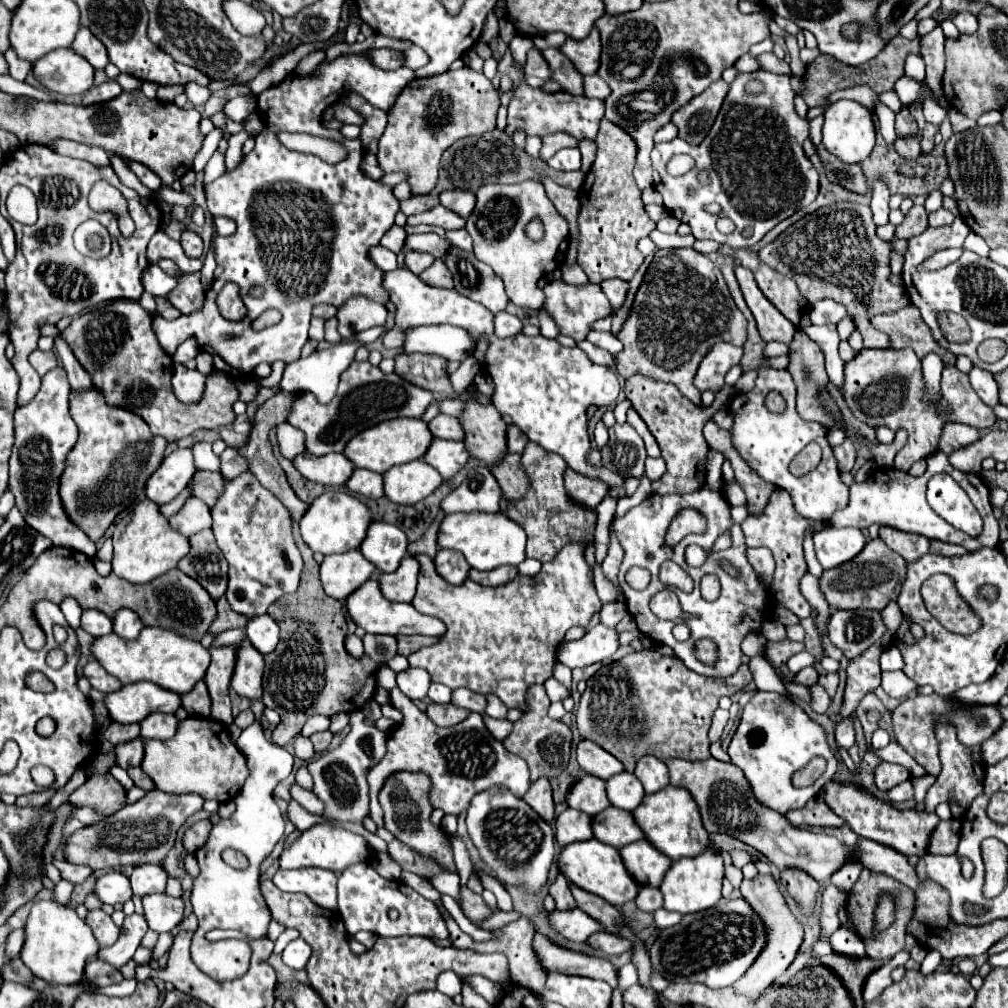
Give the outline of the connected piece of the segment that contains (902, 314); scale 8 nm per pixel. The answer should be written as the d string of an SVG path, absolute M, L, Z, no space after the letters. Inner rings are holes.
M907 304L905 308L893 314L877 314L871 318L873 328L885 332L893 340L893 348L913 348L919 358L929 352L939 354L947 368L955 366L955 356L951 352L939 348L931 336L931 330L923 324L919 316L919 308L915 304Z

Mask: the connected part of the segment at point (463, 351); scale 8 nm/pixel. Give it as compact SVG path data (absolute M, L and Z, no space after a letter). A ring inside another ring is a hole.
M451 324L417 326L405 330L403 350L407 354L423 352L423 354L437 354L447 360L463 362L467 356L473 356L475 340L471 340L471 334L467 330Z

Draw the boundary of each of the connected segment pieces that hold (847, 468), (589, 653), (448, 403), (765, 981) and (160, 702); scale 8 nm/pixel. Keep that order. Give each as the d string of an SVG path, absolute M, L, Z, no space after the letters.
M846 437L846 442L833 449L840 472L850 472L855 464L856 453L851 438Z
M597 624L581 640L563 642L559 646L557 658L567 668L585 668L595 662L603 662L611 658L617 648L619 648L617 632L603 624Z
M443 400L439 402L439 412L441 414L449 414L449 416L459 416L463 410L463 404L457 400Z
M757 874L751 880L743 880L739 890L741 890L741 896L755 910L755 914L761 918L761 922L767 930L767 944L761 950L761 954L757 956L757 960L753 962L753 966L745 972L745 976L741 976L735 984L731 984L731 988L749 1000L757 1000L779 976L783 976L787 972L787 968L795 960L799 946L803 942L803 924L789 910L785 898L771 874Z
M135 682L105 696L109 718L119 724L141 722L151 712L175 712L181 706L179 694L167 692L151 682Z

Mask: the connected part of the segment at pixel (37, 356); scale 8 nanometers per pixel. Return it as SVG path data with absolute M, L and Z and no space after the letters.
M35 350L33 356L31 356L31 366L39 372L39 376L45 376L51 368L57 366L57 356L53 350Z

